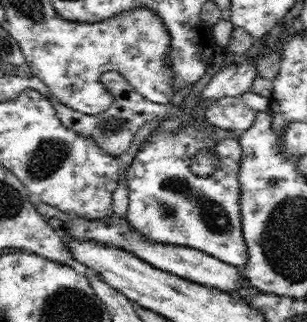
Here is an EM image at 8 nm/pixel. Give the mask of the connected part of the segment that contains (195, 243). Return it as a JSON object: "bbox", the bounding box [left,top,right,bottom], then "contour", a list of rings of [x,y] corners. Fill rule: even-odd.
{"bbox":[126,122,248,268],"contour":[[[187,122],[171,132],[156,128],[144,141],[126,175],[129,196],[126,219],[130,226],[151,242],[197,249],[228,265],[243,268],[247,264],[248,248],[243,238],[240,212],[239,168],[243,152],[238,138],[214,142],[202,130],[194,128],[193,123]],[[201,150],[210,150],[220,159],[219,169],[211,177],[199,177],[191,172],[191,160]]]}

